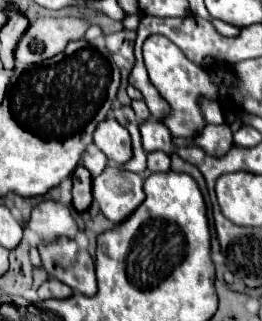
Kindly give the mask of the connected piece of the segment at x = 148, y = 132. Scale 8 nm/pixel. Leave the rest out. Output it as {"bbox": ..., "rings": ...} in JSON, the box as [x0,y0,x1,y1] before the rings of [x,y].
{"bbox":[140,121,174,155],"rings":[[[146,121],[140,125],[140,133],[142,133],[142,145],[148,153],[152,151],[164,151],[168,155],[174,153],[174,141],[170,131],[166,129],[166,125],[162,125],[160,121]]]}

